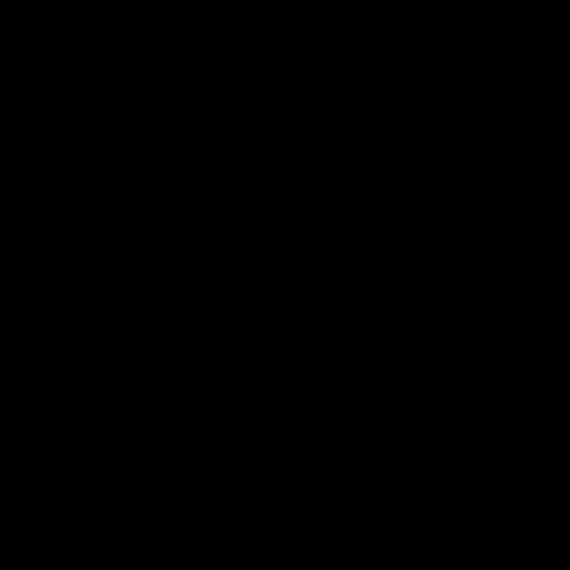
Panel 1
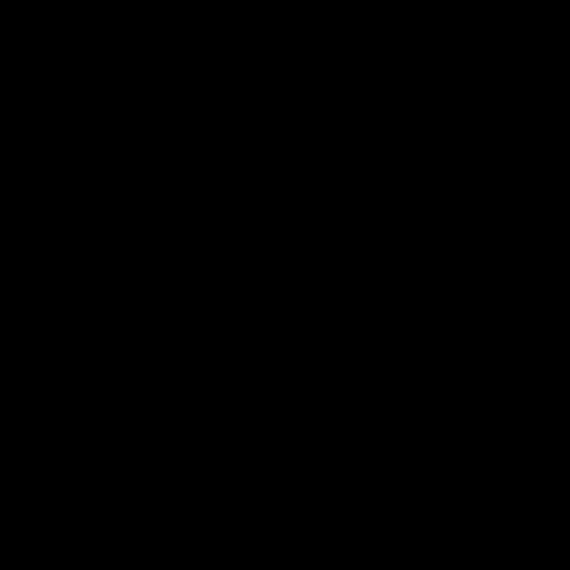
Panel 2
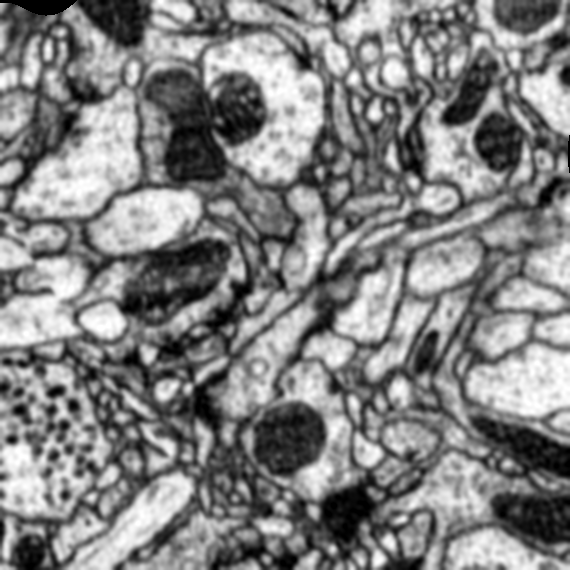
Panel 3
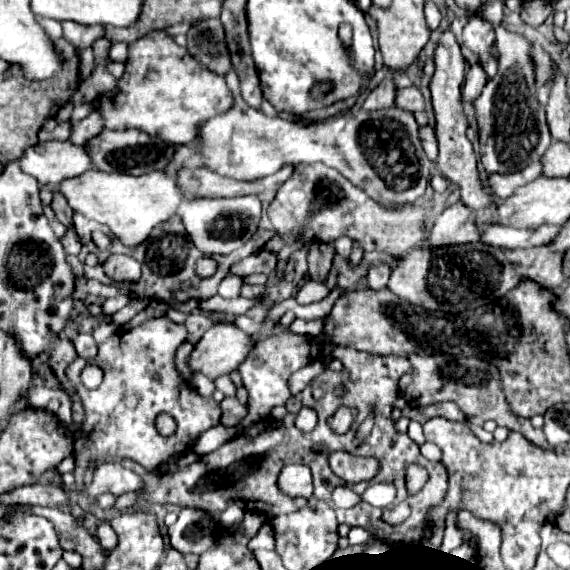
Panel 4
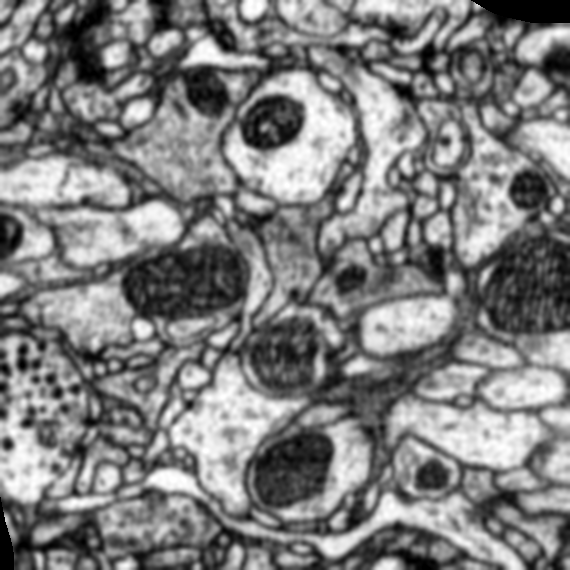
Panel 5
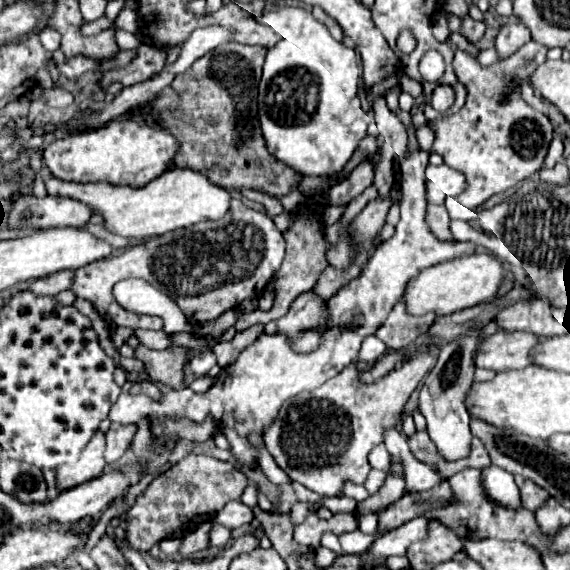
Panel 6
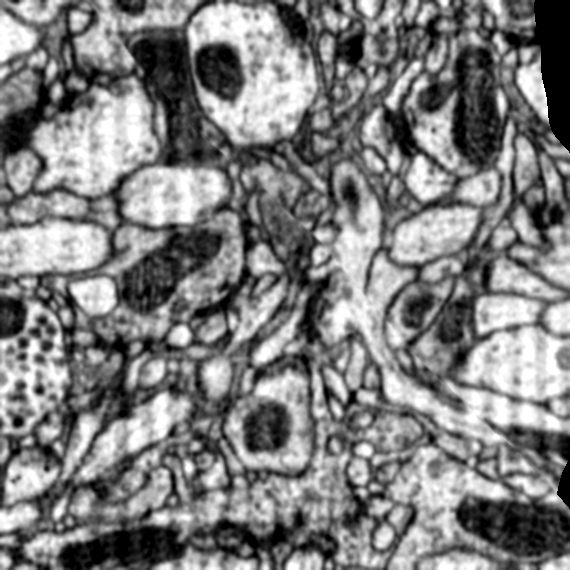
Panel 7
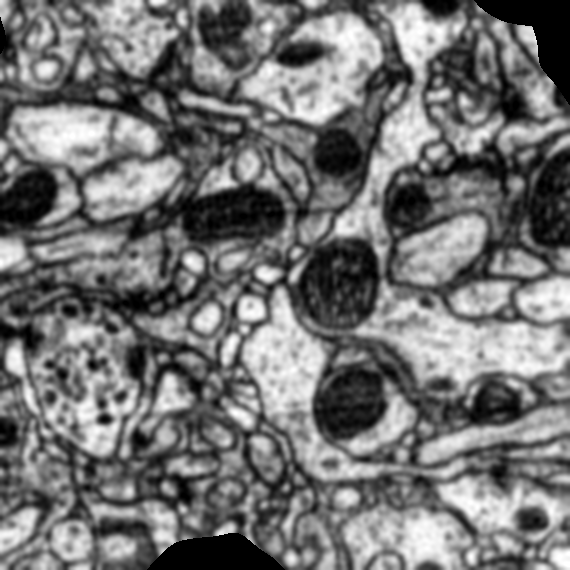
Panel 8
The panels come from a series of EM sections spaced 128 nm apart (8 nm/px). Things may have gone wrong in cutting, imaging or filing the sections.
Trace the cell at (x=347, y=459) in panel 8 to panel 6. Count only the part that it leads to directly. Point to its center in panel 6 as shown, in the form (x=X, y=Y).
(x=246, y=397)

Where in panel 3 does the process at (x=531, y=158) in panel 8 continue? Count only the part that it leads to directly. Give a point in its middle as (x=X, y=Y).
(x=465, y=135)

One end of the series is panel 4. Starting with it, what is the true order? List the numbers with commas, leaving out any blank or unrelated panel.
4, 7, 3, 6, 5, 8

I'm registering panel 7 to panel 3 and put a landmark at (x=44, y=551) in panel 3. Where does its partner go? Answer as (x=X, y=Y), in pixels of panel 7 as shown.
(x=0, y=483)

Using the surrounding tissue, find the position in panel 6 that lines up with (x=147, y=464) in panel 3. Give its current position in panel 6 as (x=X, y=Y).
(x=150, y=407)

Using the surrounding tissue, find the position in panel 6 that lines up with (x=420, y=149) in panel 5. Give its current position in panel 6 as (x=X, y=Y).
(x=417, y=94)

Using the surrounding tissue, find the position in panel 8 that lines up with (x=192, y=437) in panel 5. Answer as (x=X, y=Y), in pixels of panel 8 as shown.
(x=255, y=374)

